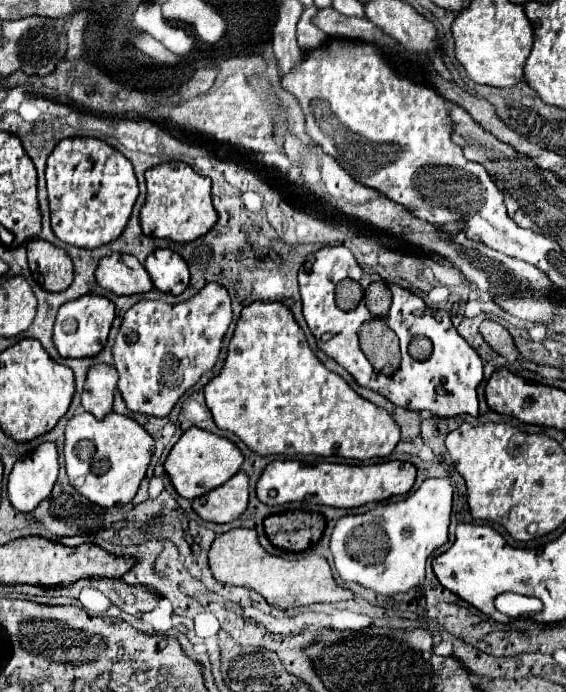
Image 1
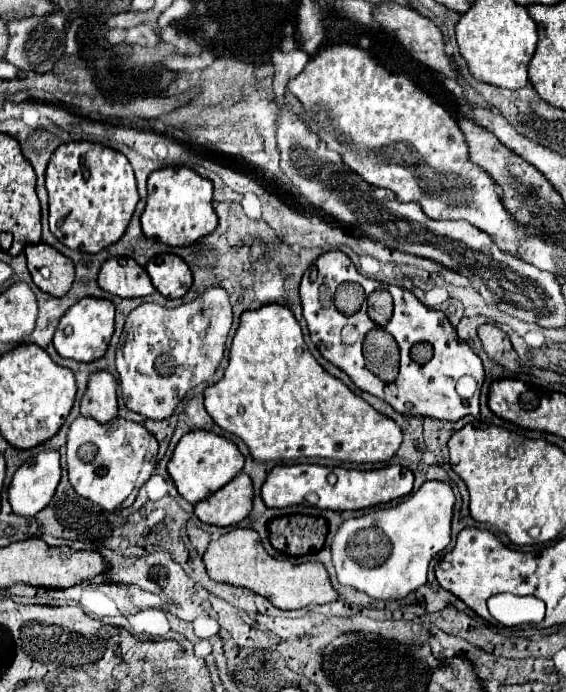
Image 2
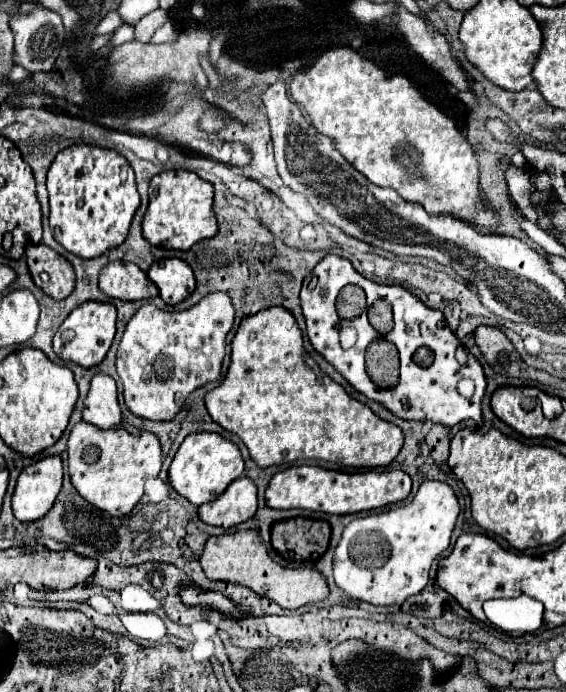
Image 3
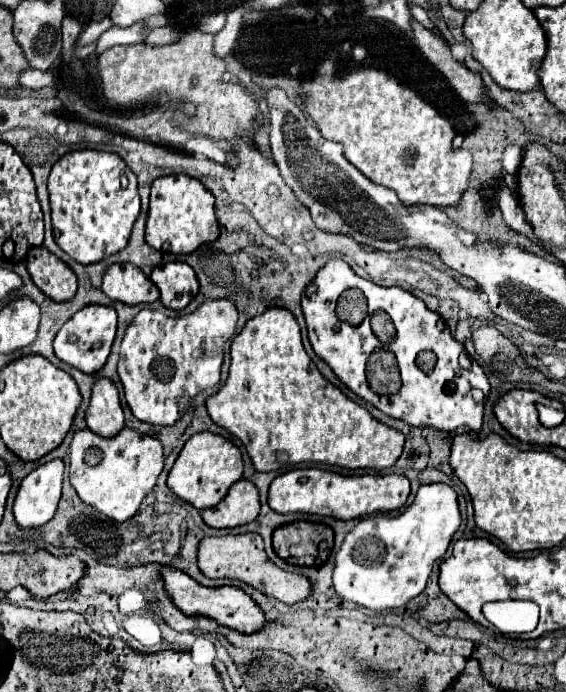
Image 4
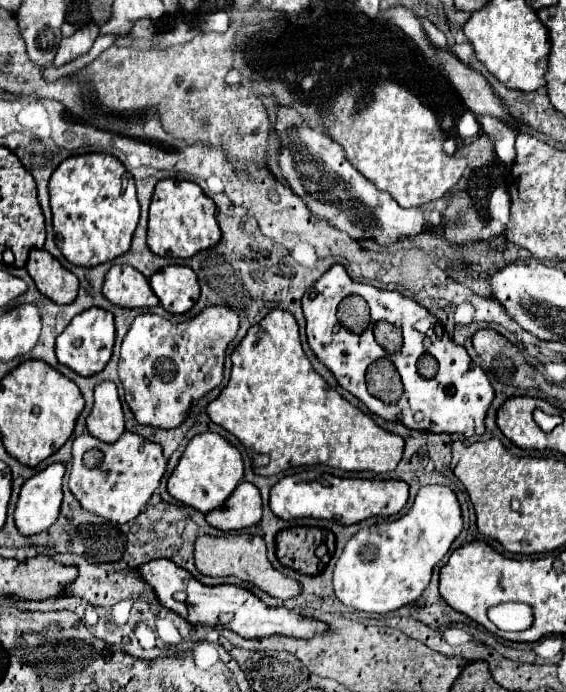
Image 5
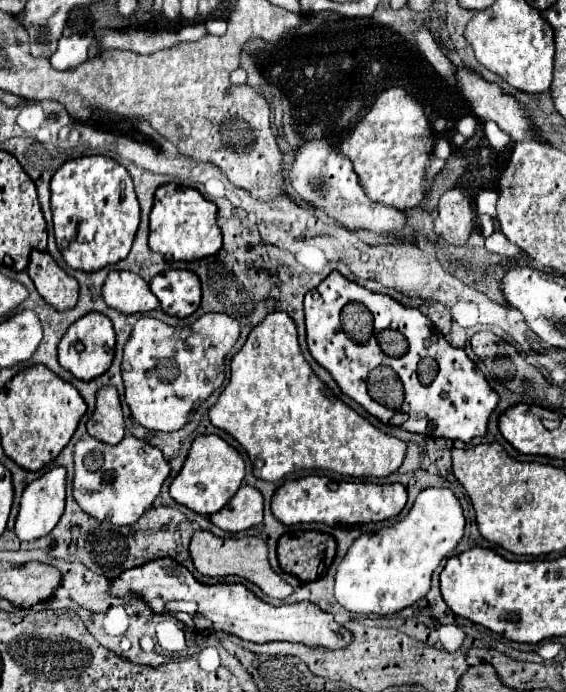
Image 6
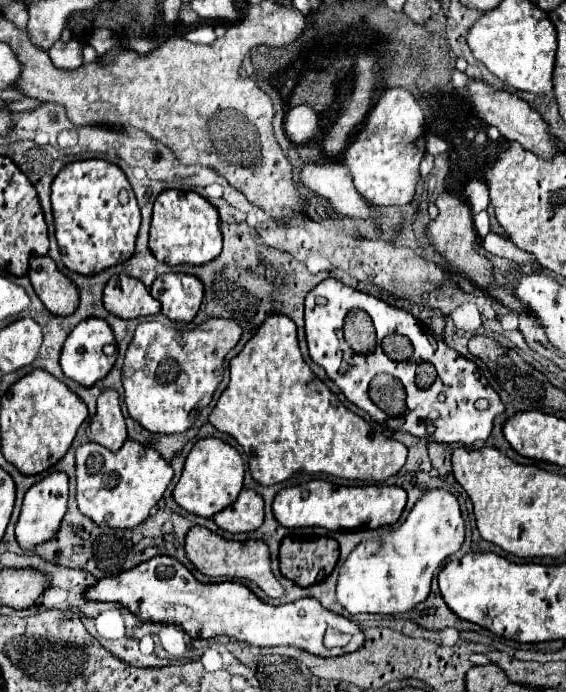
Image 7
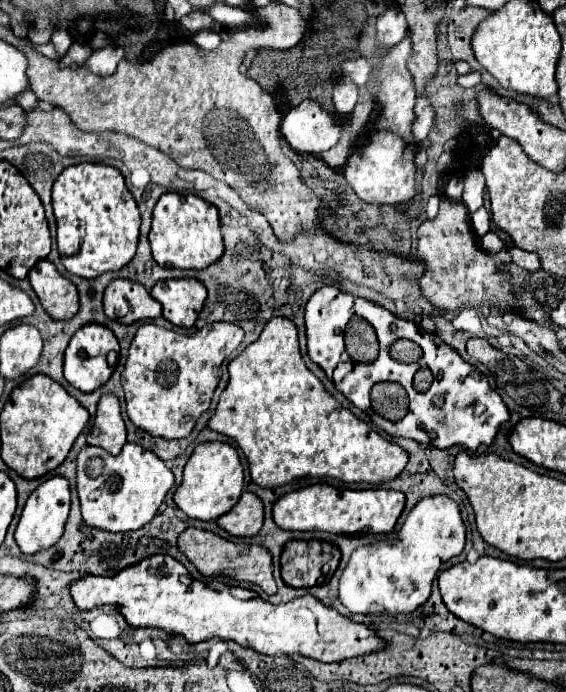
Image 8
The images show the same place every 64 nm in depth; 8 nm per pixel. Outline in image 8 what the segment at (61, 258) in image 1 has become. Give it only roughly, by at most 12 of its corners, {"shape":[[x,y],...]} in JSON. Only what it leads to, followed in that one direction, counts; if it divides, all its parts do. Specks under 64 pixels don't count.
{"shape":[[36,262],[28,278],[54,320],[78,312],[78,290],[52,262]]}

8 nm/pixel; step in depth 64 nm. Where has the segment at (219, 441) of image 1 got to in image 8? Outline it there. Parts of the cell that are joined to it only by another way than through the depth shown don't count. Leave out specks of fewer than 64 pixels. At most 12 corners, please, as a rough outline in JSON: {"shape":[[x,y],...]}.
{"shape":[[202,442],[184,466],[174,502],[216,520],[238,502],[236,448]]}

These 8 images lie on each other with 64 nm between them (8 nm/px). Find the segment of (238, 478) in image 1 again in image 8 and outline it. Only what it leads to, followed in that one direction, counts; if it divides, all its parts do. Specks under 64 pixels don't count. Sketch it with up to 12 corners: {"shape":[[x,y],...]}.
{"shape":[[242,492],[216,524],[234,536],[254,536],[264,520],[262,500]]}

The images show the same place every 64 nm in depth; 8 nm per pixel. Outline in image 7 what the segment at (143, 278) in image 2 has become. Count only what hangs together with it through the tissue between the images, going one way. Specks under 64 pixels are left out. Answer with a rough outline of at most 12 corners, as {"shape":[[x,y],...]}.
{"shape":[[118,274],[104,286],[110,314],[124,320],[160,312],[140,280]]}

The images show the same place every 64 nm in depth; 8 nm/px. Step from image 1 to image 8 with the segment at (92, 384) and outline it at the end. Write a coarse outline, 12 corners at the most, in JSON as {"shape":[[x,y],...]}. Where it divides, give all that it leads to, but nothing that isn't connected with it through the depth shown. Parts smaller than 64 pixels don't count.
{"shape":[[104,394],[88,444],[112,456],[126,444],[126,426],[114,394]]}

